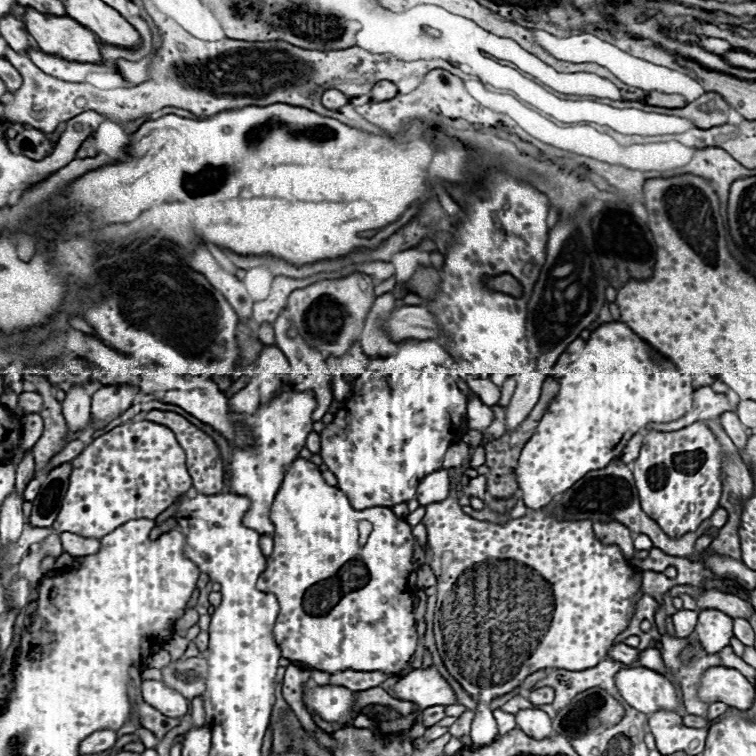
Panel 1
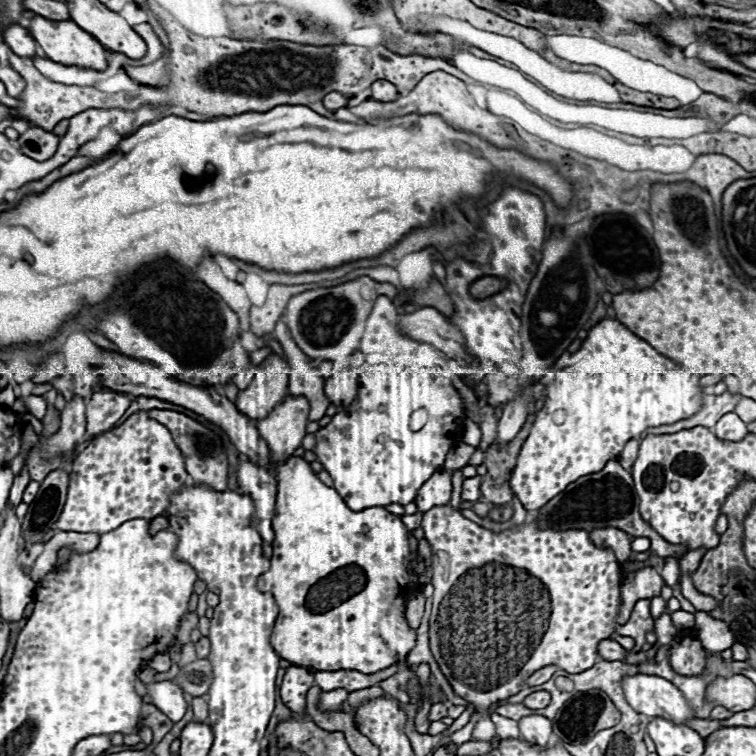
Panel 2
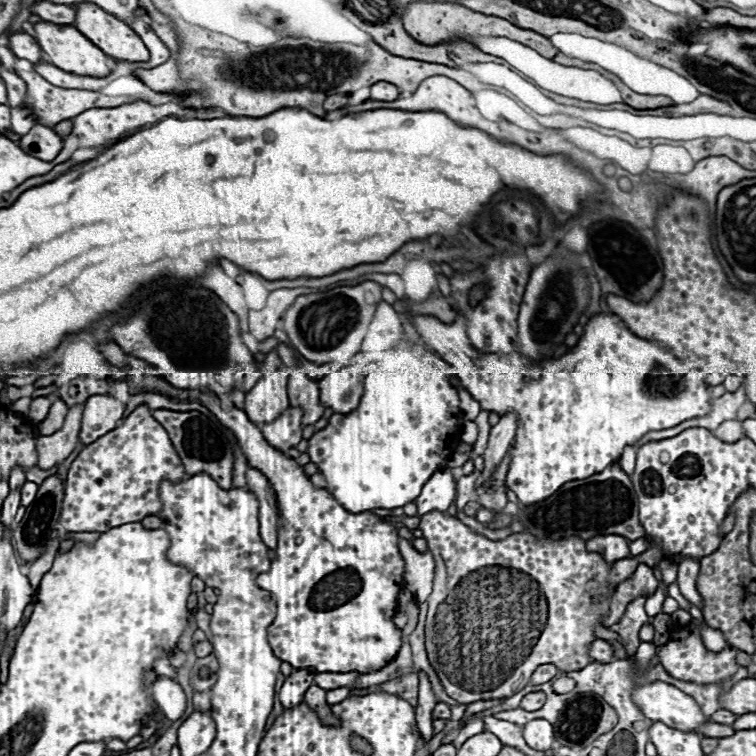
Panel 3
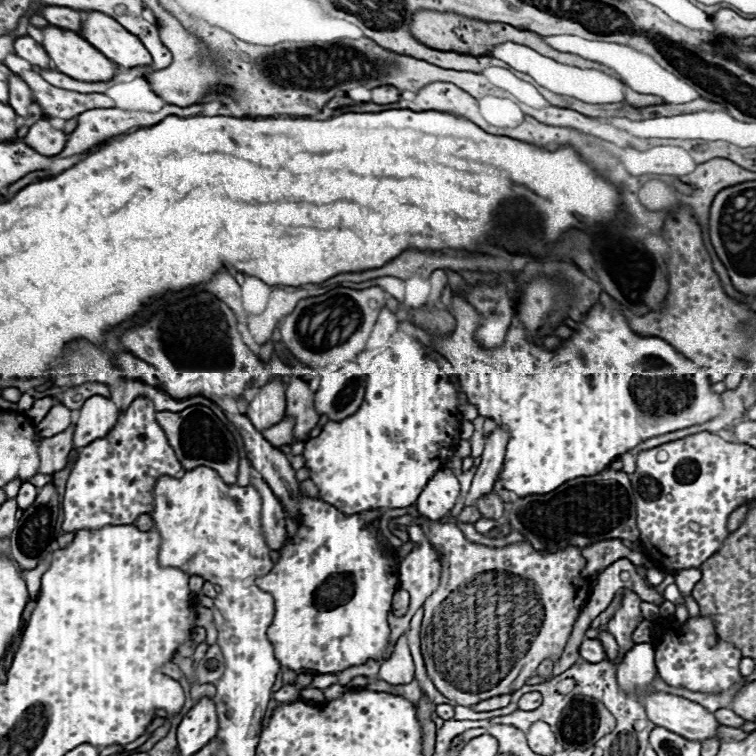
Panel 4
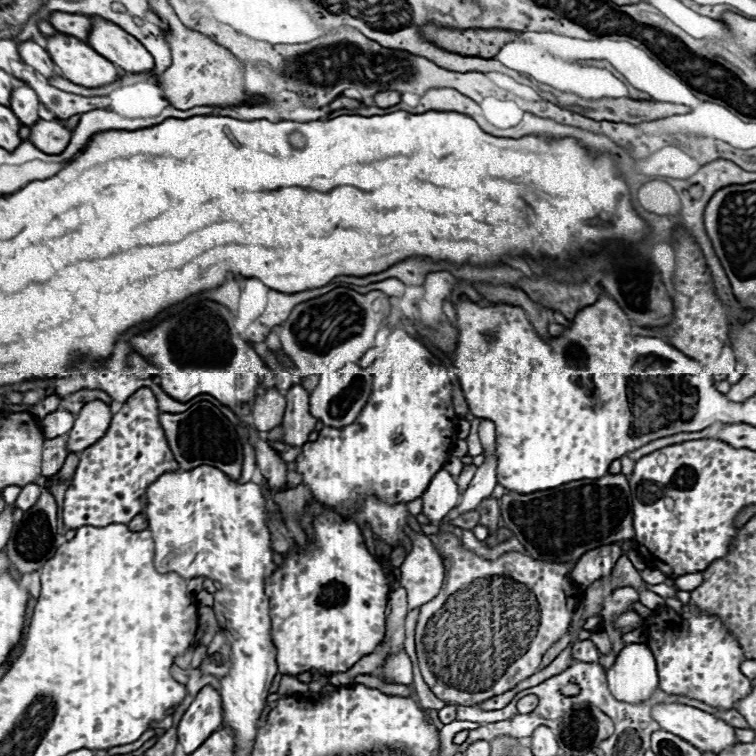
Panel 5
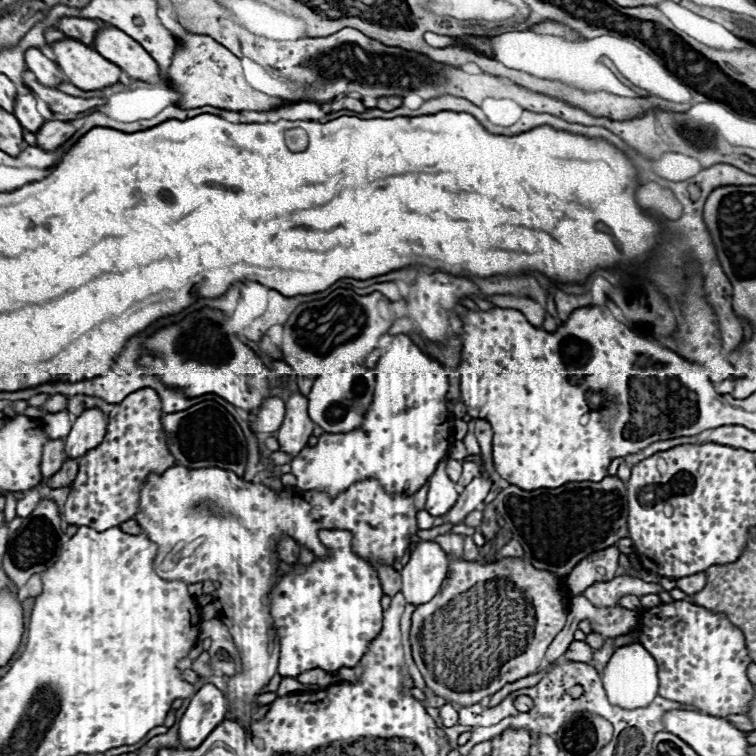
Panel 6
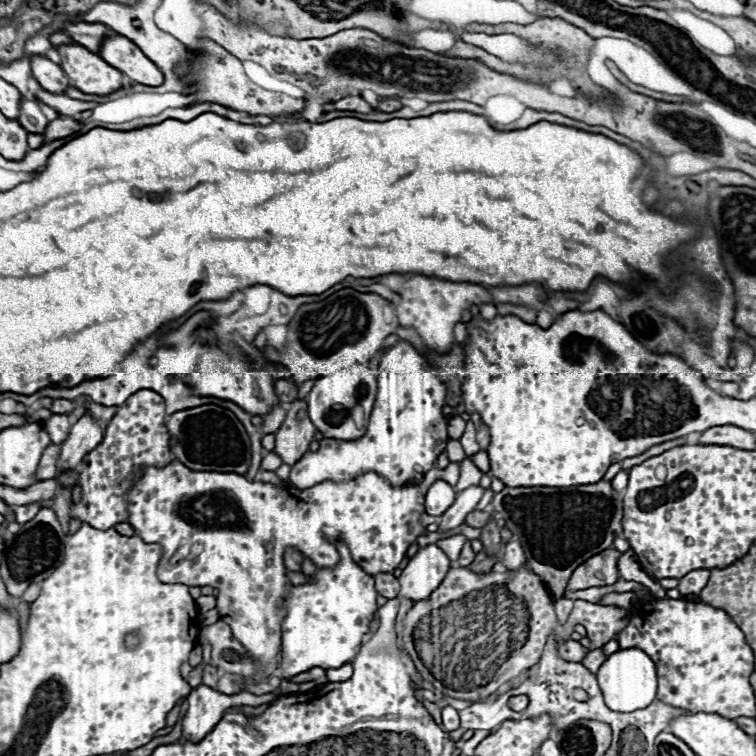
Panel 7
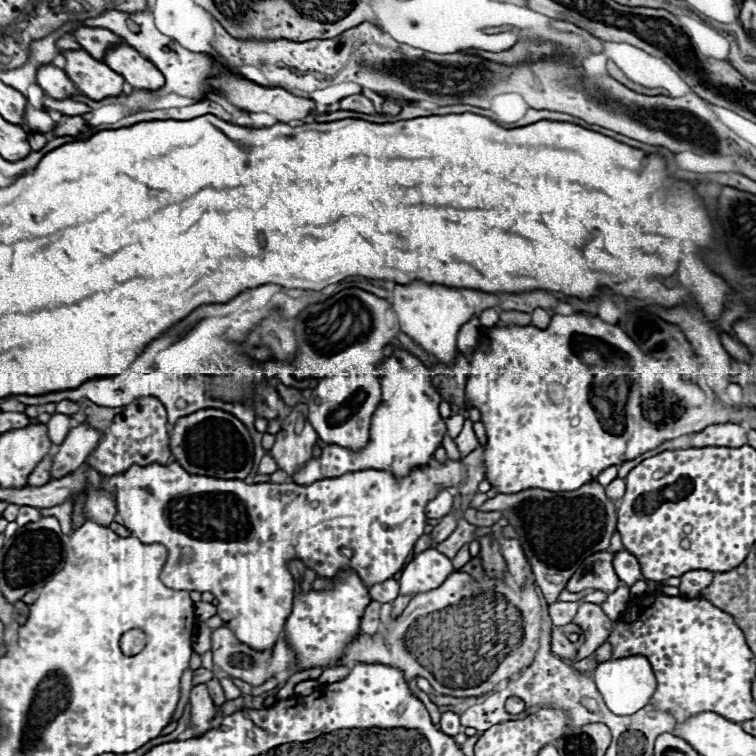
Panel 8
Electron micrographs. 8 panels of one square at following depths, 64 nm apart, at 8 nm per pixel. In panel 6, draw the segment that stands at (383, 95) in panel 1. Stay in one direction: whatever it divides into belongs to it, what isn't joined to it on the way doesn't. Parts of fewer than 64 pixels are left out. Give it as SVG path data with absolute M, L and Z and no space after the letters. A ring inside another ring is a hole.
M380 96L378 98L378 106L376 108L380 108L380 110L394 110L394 108L398 108L398 106L402 106L402 98L400 96Z

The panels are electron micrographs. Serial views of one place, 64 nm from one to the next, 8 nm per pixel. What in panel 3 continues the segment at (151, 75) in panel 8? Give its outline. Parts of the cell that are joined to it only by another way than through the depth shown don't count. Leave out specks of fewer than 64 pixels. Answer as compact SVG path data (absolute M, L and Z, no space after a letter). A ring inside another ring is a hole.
M92 2L74 4L74 10L76 28L108 56L128 62L146 62L150 58L140 36L126 22Z

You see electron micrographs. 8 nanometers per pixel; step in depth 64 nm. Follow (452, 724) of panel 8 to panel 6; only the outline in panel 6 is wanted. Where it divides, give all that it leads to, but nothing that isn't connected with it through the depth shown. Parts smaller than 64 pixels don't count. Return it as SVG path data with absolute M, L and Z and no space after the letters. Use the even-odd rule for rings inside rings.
M446 704L446 706L440 708L440 718L442 718L442 724L444 724L444 726L454 726L454 724L458 724L458 712L456 712L450 704Z

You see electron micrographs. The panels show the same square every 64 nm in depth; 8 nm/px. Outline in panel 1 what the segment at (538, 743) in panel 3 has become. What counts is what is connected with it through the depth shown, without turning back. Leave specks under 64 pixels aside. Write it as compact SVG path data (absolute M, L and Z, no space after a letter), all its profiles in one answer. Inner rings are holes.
M532 706L532 708L524 708L516 714L516 724L518 728L522 728L522 732L526 732L528 736L534 736L534 738L542 738L542 736L550 736L552 734L552 726L550 726L550 716Z

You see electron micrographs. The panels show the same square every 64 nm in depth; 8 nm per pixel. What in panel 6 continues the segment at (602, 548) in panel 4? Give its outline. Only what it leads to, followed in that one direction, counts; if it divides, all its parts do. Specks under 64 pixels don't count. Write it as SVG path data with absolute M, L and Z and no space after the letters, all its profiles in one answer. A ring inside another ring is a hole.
M610 546L610 548L604 548L602 552L594 552L586 556L586 560L580 560L566 578L568 592L572 596L578 596L594 582L612 580L618 570L618 556L620 556L620 550L616 546Z

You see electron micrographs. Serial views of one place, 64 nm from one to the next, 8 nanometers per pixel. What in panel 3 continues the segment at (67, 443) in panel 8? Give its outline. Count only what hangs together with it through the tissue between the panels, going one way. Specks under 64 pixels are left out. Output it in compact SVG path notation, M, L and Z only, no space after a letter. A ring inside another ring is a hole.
M96 394L86 400L82 416L82 444L92 444L98 436L116 428L116 422L122 418L126 404L116 400L110 394Z

